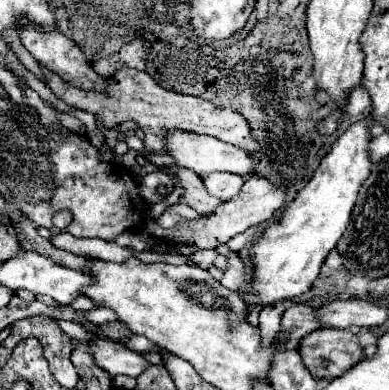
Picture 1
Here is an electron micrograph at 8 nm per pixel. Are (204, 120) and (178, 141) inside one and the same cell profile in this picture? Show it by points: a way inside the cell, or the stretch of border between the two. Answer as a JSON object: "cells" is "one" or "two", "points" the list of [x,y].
{"cells":"two","points":[[166,151],[168,133],[171,130],[180,130],[213,136],[217,140],[234,144],[250,152],[252,155]]}

